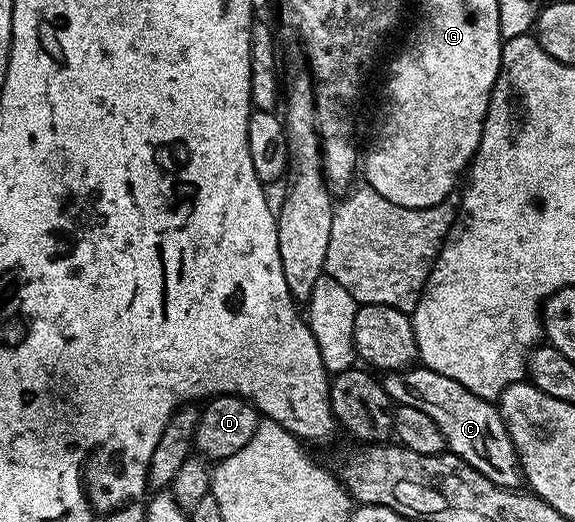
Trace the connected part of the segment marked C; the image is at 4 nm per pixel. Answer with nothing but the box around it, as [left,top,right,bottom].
[380,365,523,489]

